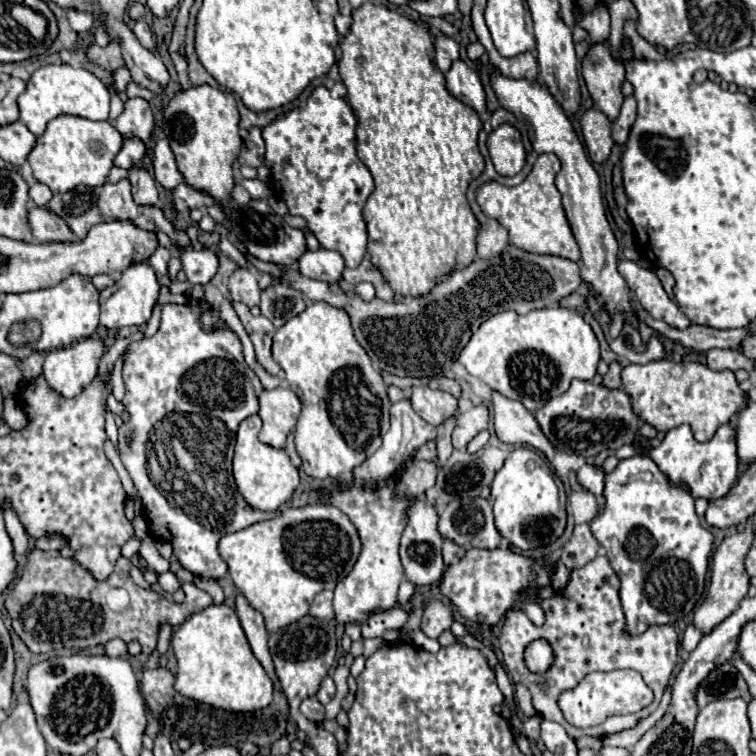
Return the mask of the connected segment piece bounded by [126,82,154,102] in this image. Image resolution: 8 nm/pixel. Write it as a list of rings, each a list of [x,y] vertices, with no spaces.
[[[130,82],[127,85],[126,93],[129,98],[142,97],[148,102],[150,102],[154,97],[154,94],[151,91],[146,88],[139,87],[134,82]]]

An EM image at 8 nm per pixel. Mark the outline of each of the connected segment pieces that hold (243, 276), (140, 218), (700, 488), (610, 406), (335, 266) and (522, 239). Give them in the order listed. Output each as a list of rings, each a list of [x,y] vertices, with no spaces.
[[[238,267],[228,281],[228,289],[232,295],[232,301],[242,301],[248,307],[254,307],[260,303],[260,287],[256,281],[256,275],[248,269]]]
[[[122,179],[118,183],[104,183],[100,187],[94,187],[92,191],[90,191],[90,187],[76,187],[74,191],[58,193],[48,203],[48,209],[52,209],[56,215],[60,215],[70,225],[70,229],[74,231],[74,235],[78,239],[84,239],[88,229],[96,223],[104,223],[104,221],[112,221],[112,219],[132,219],[138,227],[144,227],[146,231],[164,231],[164,233],[168,233],[170,239],[174,243],[178,243],[180,247],[190,245],[188,237],[174,237],[174,227],[164,217],[164,213],[158,205],[138,205],[132,199],[132,185],[130,185],[128,179]]]
[[[728,423],[728,425],[720,427],[710,441],[700,443],[692,437],[692,431],[690,431],[688,425],[680,425],[672,431],[668,431],[658,447],[646,449],[640,455],[650,457],[658,465],[658,469],[670,479],[672,485],[688,487],[690,495],[694,499],[698,499],[698,497],[718,499],[718,497],[724,497],[736,481],[738,455],[736,455],[734,435],[736,435],[734,425]]]
[[[578,379],[572,381],[572,387],[564,395],[550,399],[540,411],[536,411],[536,419],[558,451],[582,457],[596,457],[602,449],[616,451],[622,445],[632,445],[640,435],[632,397],[624,389],[608,389]]]
[[[320,247],[316,251],[306,249],[304,255],[298,259],[296,267],[302,277],[326,281],[326,283],[336,283],[342,277],[344,259],[338,251],[330,251],[324,247]]]
[[[542,153],[536,159],[528,177],[520,185],[504,187],[498,185],[496,181],[490,181],[478,189],[476,199],[488,217],[496,219],[500,225],[506,227],[510,235],[510,243],[514,243],[516,247],[528,253],[546,253],[546,255],[558,255],[572,261],[580,261],[580,249],[564,215],[560,193],[554,185],[554,177],[558,171],[560,171],[558,157],[552,153]]]

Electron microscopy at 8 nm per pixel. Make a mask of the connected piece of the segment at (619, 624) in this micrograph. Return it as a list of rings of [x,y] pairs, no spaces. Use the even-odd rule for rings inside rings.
[[[600,551],[596,559],[572,571],[570,581],[562,591],[542,601],[542,609],[546,615],[546,621],[542,627],[536,627],[522,611],[508,611],[502,625],[500,651],[502,651],[502,663],[506,665],[508,675],[512,677],[514,683],[524,683],[530,689],[532,705],[536,713],[542,715],[544,719],[560,723],[572,739],[580,739],[584,735],[606,737],[612,733],[620,733],[620,731],[632,729],[640,719],[654,713],[662,699],[662,691],[670,681],[672,669],[676,667],[676,661],[678,661],[678,635],[672,625],[652,625],[648,627],[646,633],[636,637],[630,637],[624,633],[624,613],[622,613],[618,593],[620,593],[620,579],[610,567],[606,553]],[[538,637],[548,639],[556,651],[556,663],[544,675],[532,675],[526,669],[522,659],[524,647]],[[614,669],[638,671],[644,683],[654,691],[654,701],[638,713],[608,717],[604,723],[590,729],[576,729],[568,725],[562,717],[562,711],[556,705],[556,699],[562,691],[556,685],[560,685],[560,681],[568,681],[568,677],[584,677],[592,671],[614,671]]]

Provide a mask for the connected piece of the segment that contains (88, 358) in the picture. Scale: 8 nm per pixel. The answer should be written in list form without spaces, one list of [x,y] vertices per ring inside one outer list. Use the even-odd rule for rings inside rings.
[[[86,337],[62,351],[50,351],[44,361],[44,379],[64,397],[76,397],[96,377],[106,345],[98,337]]]

